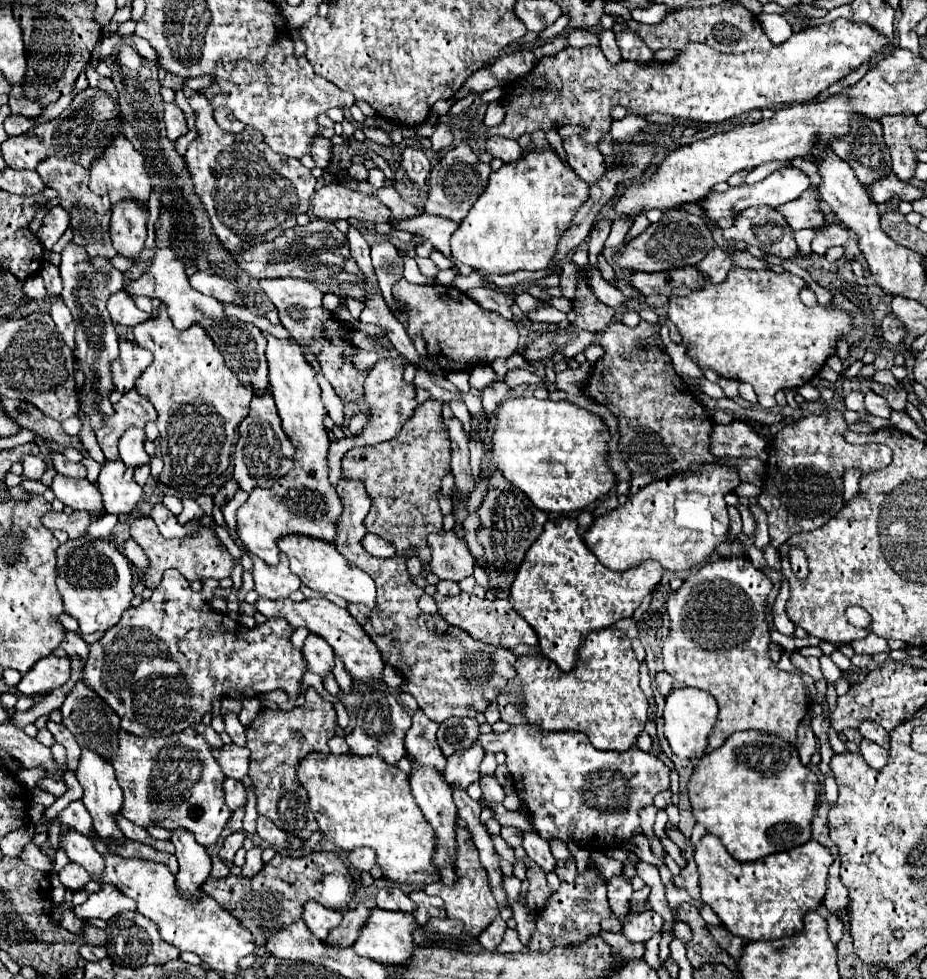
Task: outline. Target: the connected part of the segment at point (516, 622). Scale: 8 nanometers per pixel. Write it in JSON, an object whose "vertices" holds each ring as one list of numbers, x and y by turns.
{"vertices":[[461,593,457,597,443,597,443,595,435,595,437,607,441,613,441,617,453,625,463,629,465,633,469,633,473,639,483,641,483,643,491,643,495,647,513,647,517,643,525,643,525,645,537,645,537,633,533,631,533,627,513,609,511,601,507,599,479,599,475,595,469,593]]}

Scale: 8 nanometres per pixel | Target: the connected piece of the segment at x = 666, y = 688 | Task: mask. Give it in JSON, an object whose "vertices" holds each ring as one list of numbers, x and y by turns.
{"vertices":[[666,672,657,673,655,676,655,683,658,686,660,693,665,697,676,686,676,683,672,680,672,678,670,678,670,675]]}

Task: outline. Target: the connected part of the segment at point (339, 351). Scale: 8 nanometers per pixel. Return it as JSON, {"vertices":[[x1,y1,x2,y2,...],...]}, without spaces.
{"vertices":[[287,277,287,279,261,279,259,285,265,291,265,295,273,301,273,305,279,313,281,325,291,333,291,337,299,345,305,345,315,355,323,377,331,383,331,387,343,399,343,403,353,401,359,405,359,411,351,417,349,431,353,435,361,433,361,429,365,429,365,425,371,417,371,407,363,399,363,385,365,385,367,375,363,375,353,365,353,355,357,353,357,347,353,345,353,339,347,339,351,335,349,325,339,321,335,317,335,313,331,313,323,307,323,293,317,287,313,287,309,281,291,279,291,277]]}

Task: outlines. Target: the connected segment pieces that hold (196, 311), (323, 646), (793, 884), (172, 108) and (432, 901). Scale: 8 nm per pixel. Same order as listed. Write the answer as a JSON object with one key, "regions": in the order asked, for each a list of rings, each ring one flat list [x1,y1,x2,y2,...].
{"regions":[[[161,205,161,215,155,223,155,257,151,261,151,267,137,281,129,283,125,291,129,295,145,295,149,299,159,299,161,303,165,303,169,319,177,329,187,329,189,325,201,325,209,333,209,337,213,337,213,343,225,357,225,365,235,369,241,383,251,385,255,395,267,391,269,389,267,361,265,361,267,341,263,339,261,331,255,325,243,323,237,317,227,317,223,311,223,305,215,297,207,297,207,295,201,295,199,291,193,291,189,277,185,275,185,265,181,257,171,249,175,225,177,225,177,219,173,217,171,209,167,205]],[[309,635,305,639,305,645,303,645,303,653,305,653,305,661,307,661,307,667,311,673,317,673,321,677,325,677,331,669,333,669,333,659,335,659,335,653,331,649,331,645,323,639,323,637,317,637,317,635]],[[707,833,695,845,695,863,701,875,703,903,717,913,731,933,753,941,787,937,803,929,803,915,817,909,825,897,827,869,833,857,827,847,811,839,791,851,767,855,753,863,739,863,723,849,715,835]],[[167,103,165,107,165,127,167,127,167,137,171,143,175,143,177,137,187,133,187,123,185,123,185,115,183,111,177,107,177,103]],[[417,889,417,891,409,893,409,899,417,905,417,909,413,911,417,925,425,925,431,917,439,917,439,919,447,917,441,897,429,897,425,891]]]}

